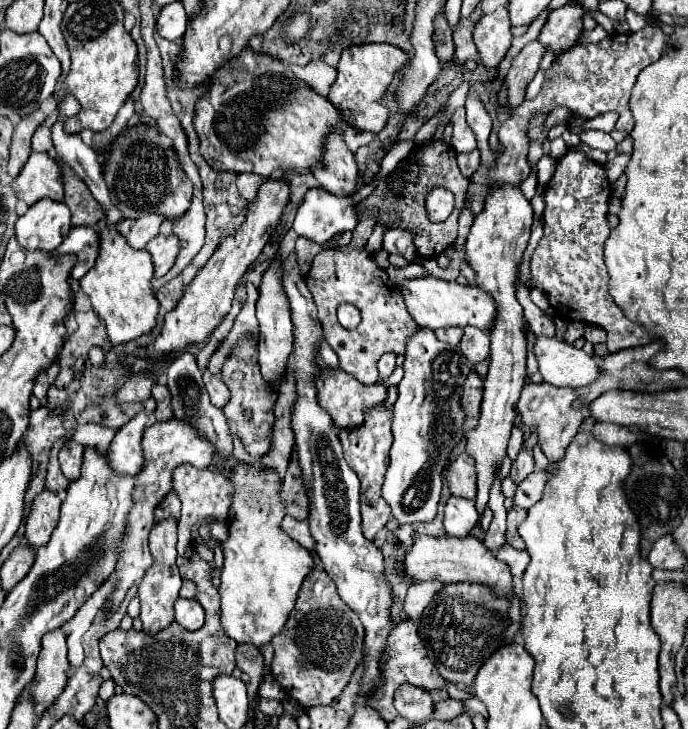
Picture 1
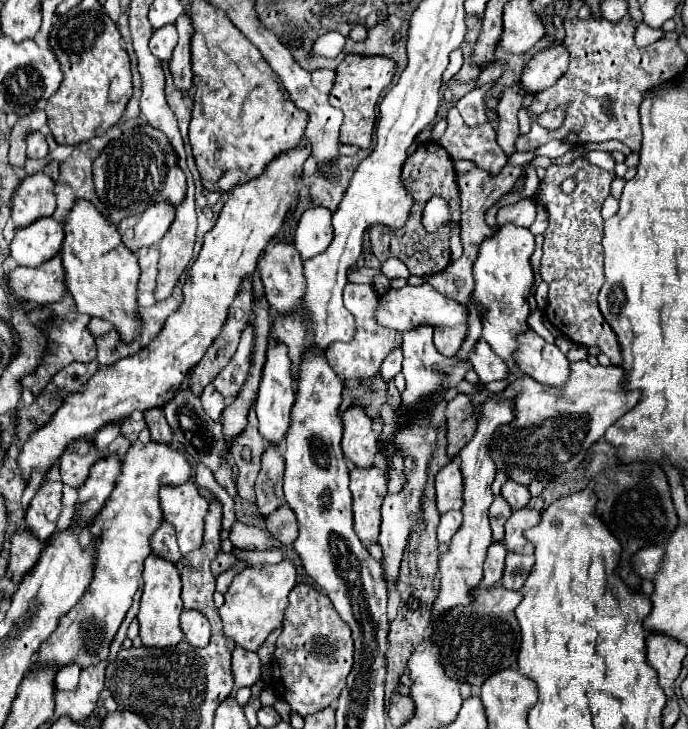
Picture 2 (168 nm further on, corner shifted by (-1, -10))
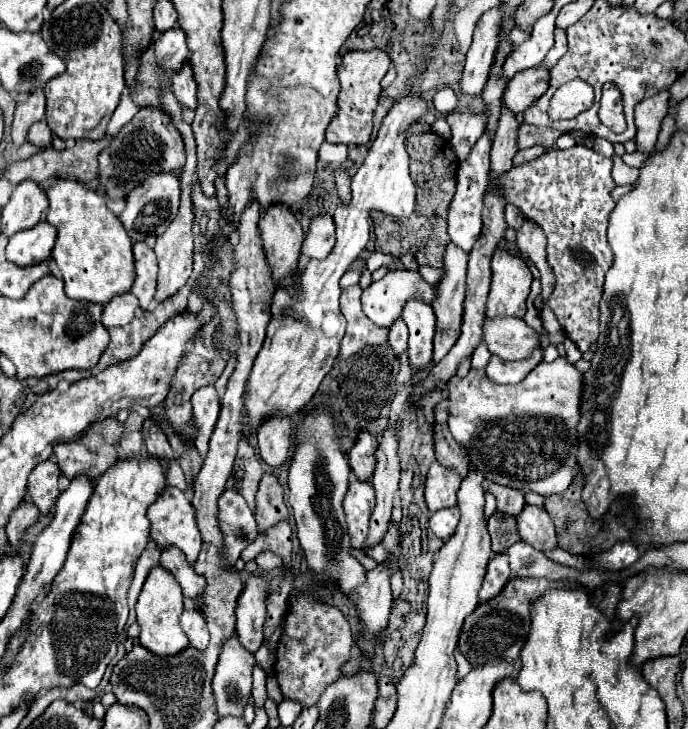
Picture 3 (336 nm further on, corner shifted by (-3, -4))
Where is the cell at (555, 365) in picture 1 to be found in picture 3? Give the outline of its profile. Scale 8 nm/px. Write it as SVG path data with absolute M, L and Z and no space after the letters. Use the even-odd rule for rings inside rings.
M486 317L482 329L488 351L504 361L524 359L540 343L536 331L516 317Z

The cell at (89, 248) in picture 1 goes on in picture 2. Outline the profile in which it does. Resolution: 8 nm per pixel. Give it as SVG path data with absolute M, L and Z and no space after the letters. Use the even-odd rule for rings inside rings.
M62 253L40 267L16 267L8 273L8 279L16 297L34 305L60 301L68 293Z

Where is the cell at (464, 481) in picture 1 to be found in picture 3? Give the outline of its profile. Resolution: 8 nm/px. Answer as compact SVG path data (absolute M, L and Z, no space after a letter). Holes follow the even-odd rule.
M434 463L428 469L424 499L430 513L456 505L456 493L460 489L460 481L462 479L458 477L458 473L452 473L452 469L444 469L440 463Z

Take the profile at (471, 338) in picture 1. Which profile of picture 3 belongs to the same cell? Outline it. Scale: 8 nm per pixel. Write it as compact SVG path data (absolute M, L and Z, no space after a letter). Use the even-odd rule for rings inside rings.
M538 345L526 359L520 359L520 361L504 361L504 359L492 357L486 367L486 373L488 373L488 379L494 383L514 385L514 383L520 383L540 361L542 361L542 347Z

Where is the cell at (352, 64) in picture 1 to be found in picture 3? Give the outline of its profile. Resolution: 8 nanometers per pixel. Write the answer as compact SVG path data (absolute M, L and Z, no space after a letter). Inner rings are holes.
M350 51L342 57L338 65L338 79L340 79L340 95L338 95L338 117L334 117L332 125L328 127L326 141L328 143L344 143L344 145L364 145L370 141L372 133L372 115L378 105L380 97L380 81L390 67L390 57L384 51Z

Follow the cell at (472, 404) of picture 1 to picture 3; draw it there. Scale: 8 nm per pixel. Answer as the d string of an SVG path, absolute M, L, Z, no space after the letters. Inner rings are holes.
M448 399L440 401L434 411L434 451L436 461L448 469L454 469L462 479L468 475L468 457L464 457L464 449L456 445L454 437L446 425L448 419Z

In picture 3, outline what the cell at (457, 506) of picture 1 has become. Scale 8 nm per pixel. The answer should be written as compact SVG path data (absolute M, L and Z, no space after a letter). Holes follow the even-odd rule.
M450 507L450 509L440 509L440 511L432 513L428 525L430 525L430 529L434 531L436 537L448 539L456 531L458 521L460 521L460 509Z

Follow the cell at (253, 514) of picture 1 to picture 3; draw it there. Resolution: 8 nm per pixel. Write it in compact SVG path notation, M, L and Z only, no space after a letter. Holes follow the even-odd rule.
M260 575L248 579L246 589L238 597L236 605L236 631L238 639L250 653L256 653L262 645L262 625L266 619L266 595L268 581Z

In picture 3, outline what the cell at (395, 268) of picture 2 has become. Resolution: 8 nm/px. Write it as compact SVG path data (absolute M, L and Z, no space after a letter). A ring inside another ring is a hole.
M374 251L374 253L370 253L370 257L366 259L366 269L368 269L368 271L376 271L378 267L390 265L392 261L394 261L394 257L384 255L384 253L380 253L380 251Z

